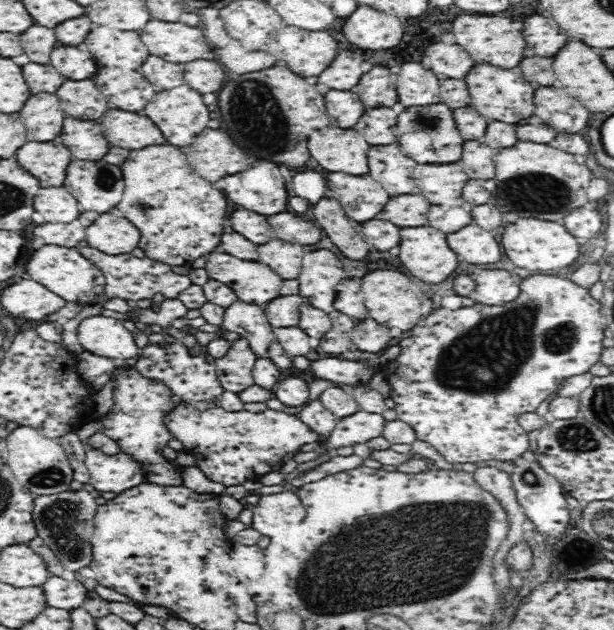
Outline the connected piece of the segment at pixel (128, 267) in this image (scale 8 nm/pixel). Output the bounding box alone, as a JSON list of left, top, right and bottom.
[77,246,191,302]

